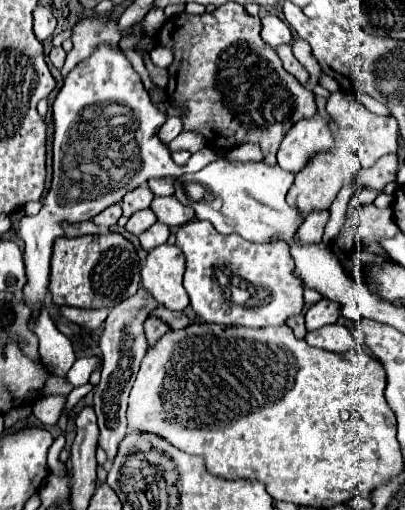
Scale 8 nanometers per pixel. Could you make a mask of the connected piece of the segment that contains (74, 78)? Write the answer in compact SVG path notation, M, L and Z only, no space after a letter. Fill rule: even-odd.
M99 45L89 59L83 59L75 65L75 69L69 73L69 77L65 79L65 85L61 87L61 91L57 93L55 97L55 103L53 103L53 125L55 125L55 131L53 131L53 181L51 181L51 187L49 187L49 193L45 195L43 199L43 207L41 211L35 215L35 217L23 217L19 223L17 223L17 237L23 239L25 243L25 251L23 251L23 257L25 257L25 267L27 267L27 285L25 285L25 301L27 305L31 305L33 309L33 317L39 313L41 305L43 305L43 299L45 299L45 293L47 293L47 285L49 285L49 259L51 259L51 247L53 247L53 241L57 237L63 237L65 231L63 231L63 223L77 223L77 221L87 221L87 219L93 219L97 213L101 213L103 209L107 209L109 205L115 205L115 203L121 203L121 199L137 189L139 185L145 185L149 179L153 177L181 177L185 173L195 173L199 169L203 169L205 165L209 165L211 161L217 159L217 155L211 151L211 149L201 149L197 153L193 153L193 157L189 159L189 163L185 167L177 165L173 159L171 159L171 153L169 153L169 147L159 139L159 129L161 125L165 123L167 115L161 107L157 107L151 97L147 95L143 83L141 83L141 77L139 73L133 69L133 65L129 63L129 59L123 55L123 51L119 47L111 47L111 45Z

